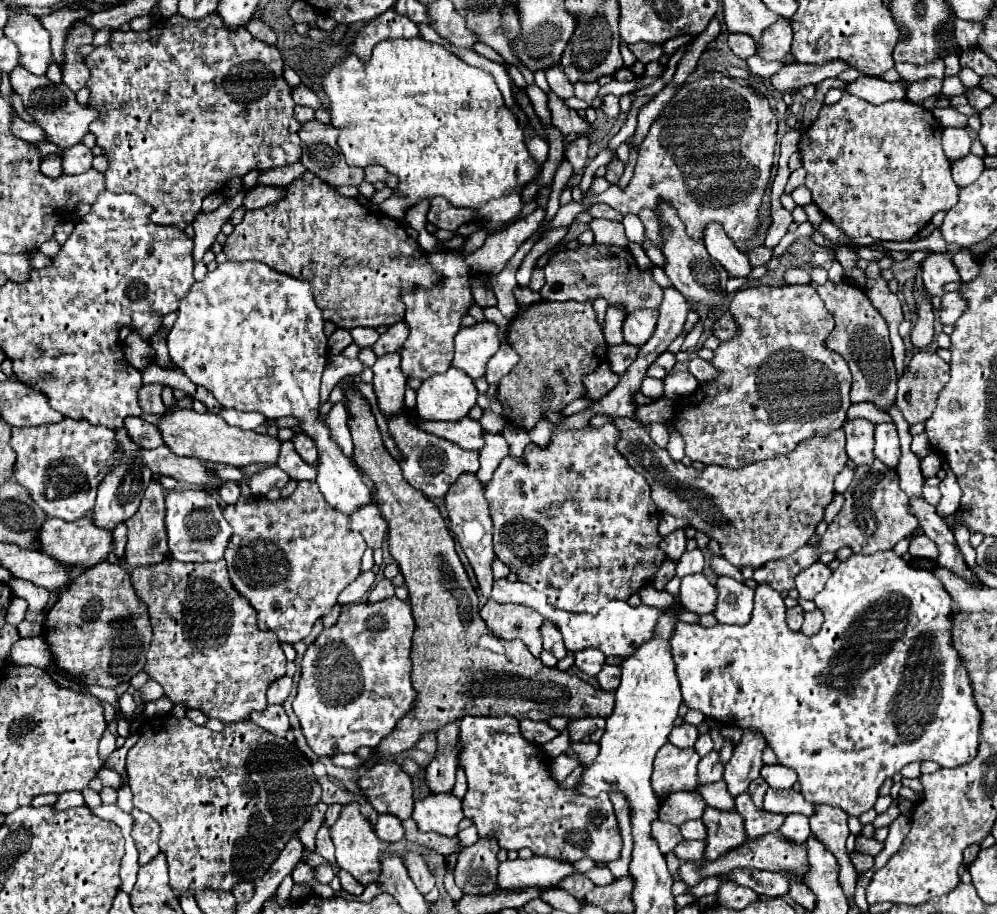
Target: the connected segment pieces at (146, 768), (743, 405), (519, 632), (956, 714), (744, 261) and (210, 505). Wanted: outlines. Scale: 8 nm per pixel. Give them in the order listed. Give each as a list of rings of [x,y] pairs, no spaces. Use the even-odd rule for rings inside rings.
[[[169,714],[161,716],[161,718],[149,718],[141,726],[141,736],[139,736],[137,744],[127,754],[127,778],[129,778],[129,786],[133,790],[133,804],[161,824],[159,846],[167,858],[171,886],[173,886],[177,896],[185,890],[187,892],[195,892],[195,890],[203,890],[203,888],[231,890],[239,882],[245,882],[245,880],[255,882],[257,878],[261,878],[269,870],[269,866],[275,862],[279,852],[297,834],[297,830],[307,822],[315,804],[321,800],[321,786],[319,786],[319,782],[313,774],[311,762],[305,758],[305,754],[297,746],[289,746],[289,742],[285,738],[277,738],[277,736],[257,728],[251,720],[227,725],[221,732],[211,732],[205,726],[195,726],[187,718],[177,720]]]
[[[759,284],[759,286],[751,286],[751,288],[739,288],[737,294],[731,300],[731,308],[729,308],[731,316],[735,318],[735,324],[739,328],[739,334],[733,336],[733,340],[725,340],[719,344],[719,348],[713,352],[713,358],[709,360],[713,364],[713,368],[717,370],[715,380],[711,382],[703,382],[697,386],[695,390],[695,398],[687,398],[675,404],[675,416],[669,422],[669,426],[673,426],[685,440],[685,454],[691,458],[691,462],[703,462],[705,466],[717,464],[717,466],[727,466],[727,468],[743,468],[745,464],[751,462],[759,462],[765,458],[773,458],[773,456],[781,456],[781,454],[789,454],[801,440],[809,438],[809,436],[825,436],[833,430],[839,430],[845,422],[845,414],[847,408],[851,406],[849,402],[849,388],[851,388],[851,372],[847,362],[833,350],[829,350],[825,346],[827,336],[833,330],[833,316],[825,310],[823,300],[817,296],[815,288],[811,286],[767,286],[767,284]]]
[[[489,600],[481,608],[481,618],[497,638],[503,640],[519,638],[521,642],[525,642],[527,650],[533,656],[541,654],[543,646],[539,626],[543,624],[543,616],[533,608],[521,604],[499,604],[495,600]]]
[[[893,550],[877,552],[877,554],[851,554],[849,560],[841,562],[839,568],[831,574],[825,588],[815,596],[817,608],[823,612],[825,622],[823,628],[813,634],[805,636],[801,632],[793,632],[785,621],[787,607],[781,594],[767,584],[759,584],[755,588],[755,610],[753,618],[747,626],[713,626],[705,628],[701,624],[685,624],[677,622],[677,630],[671,636],[673,658],[677,664],[677,676],[681,682],[683,702],[691,710],[703,712],[705,718],[725,722],[725,724],[739,724],[741,728],[755,728],[763,734],[767,744],[775,750],[779,762],[787,768],[793,768],[799,774],[801,794],[811,804],[829,804],[845,810],[847,814],[859,816],[873,808],[881,784],[897,774],[903,766],[915,760],[933,760],[945,768],[957,768],[967,764],[977,756],[979,746],[979,724],[981,712],[975,706],[973,690],[969,684],[967,670],[963,668],[957,650],[951,646],[951,596],[945,592],[941,582],[927,570],[911,568],[901,556]]]
[[[709,222],[703,232],[703,242],[705,242],[711,258],[715,258],[733,278],[747,276],[751,272],[747,254],[743,254],[741,250],[735,248],[735,244],[729,240],[729,236],[725,236],[725,230],[721,228],[721,224]]]
[[[171,490],[165,496],[165,528],[171,558],[179,562],[217,562],[231,538],[231,526],[223,518],[219,502],[205,490]]]

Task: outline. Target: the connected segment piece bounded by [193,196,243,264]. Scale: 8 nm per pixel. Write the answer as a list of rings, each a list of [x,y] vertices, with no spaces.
[[[233,196],[231,200],[221,204],[215,212],[209,212],[209,214],[199,212],[197,214],[197,218],[193,222],[193,230],[195,230],[193,260],[195,260],[195,264],[201,262],[203,254],[211,248],[211,244],[215,242],[215,236],[221,232],[221,226],[229,220],[231,212],[241,206],[241,202],[243,202],[243,196]]]

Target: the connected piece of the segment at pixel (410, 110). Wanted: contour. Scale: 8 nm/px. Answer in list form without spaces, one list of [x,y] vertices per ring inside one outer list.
[[[397,38],[397,40],[383,40],[377,44],[377,48],[373,48],[373,56],[369,62],[359,62],[357,56],[345,56],[343,62],[335,64],[327,74],[325,74],[325,80],[323,80],[323,88],[325,88],[325,94],[329,96],[331,100],[331,124],[335,128],[341,130],[339,134],[339,148],[345,156],[345,160],[349,162],[349,166],[369,166],[369,164],[379,164],[383,168],[387,168],[389,174],[395,174],[399,178],[399,184],[397,188],[393,190],[389,202],[385,200],[379,210],[397,220],[397,222],[403,222],[405,218],[405,212],[415,206],[417,202],[425,200],[425,198],[435,198],[435,196],[443,196],[445,200],[449,200],[453,206],[457,208],[471,208],[475,212],[475,218],[481,222],[483,228],[491,230],[491,232],[499,232],[499,230],[505,230],[509,224],[515,222],[515,218],[519,218],[521,214],[521,206],[523,206],[523,200],[521,200],[521,192],[523,188],[533,182],[541,170],[541,166],[535,162],[535,158],[529,154],[527,146],[525,146],[525,140],[523,140],[523,130],[519,128],[517,124],[517,118],[513,116],[513,112],[505,106],[503,102],[503,96],[495,84],[495,78],[481,70],[481,68],[475,68],[475,66],[469,66],[465,64],[461,58],[457,58],[455,54],[447,52],[443,46],[439,44],[433,44],[433,42],[427,42],[423,38]]]

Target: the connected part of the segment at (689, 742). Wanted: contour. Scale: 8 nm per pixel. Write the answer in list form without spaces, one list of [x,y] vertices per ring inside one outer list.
[[[681,724],[681,726],[675,726],[673,732],[669,734],[669,742],[677,748],[693,748],[693,744],[697,742],[697,728],[695,726],[689,726],[689,724]]]

